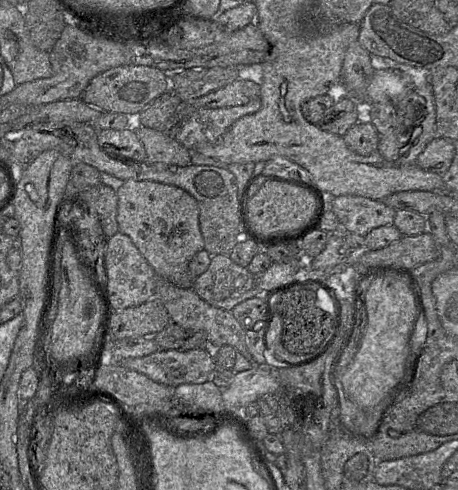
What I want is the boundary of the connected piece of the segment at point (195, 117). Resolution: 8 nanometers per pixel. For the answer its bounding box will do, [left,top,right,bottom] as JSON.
[176,97,259,150]

